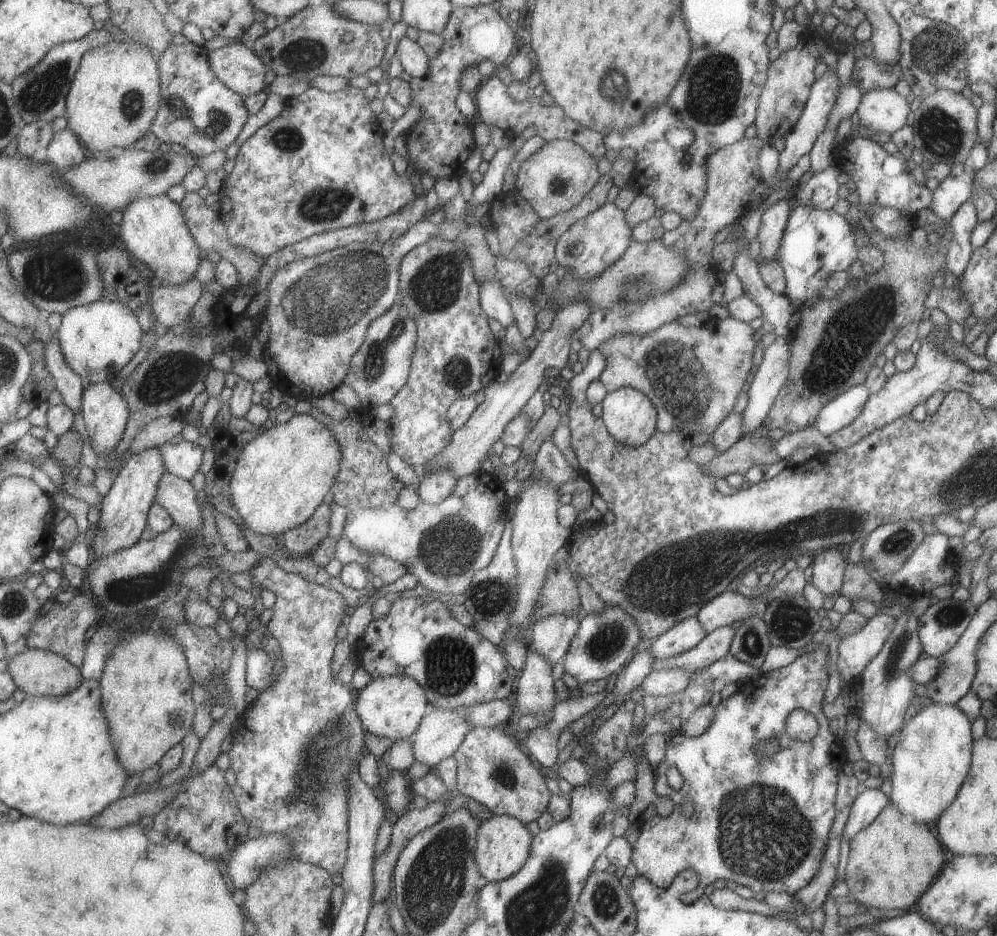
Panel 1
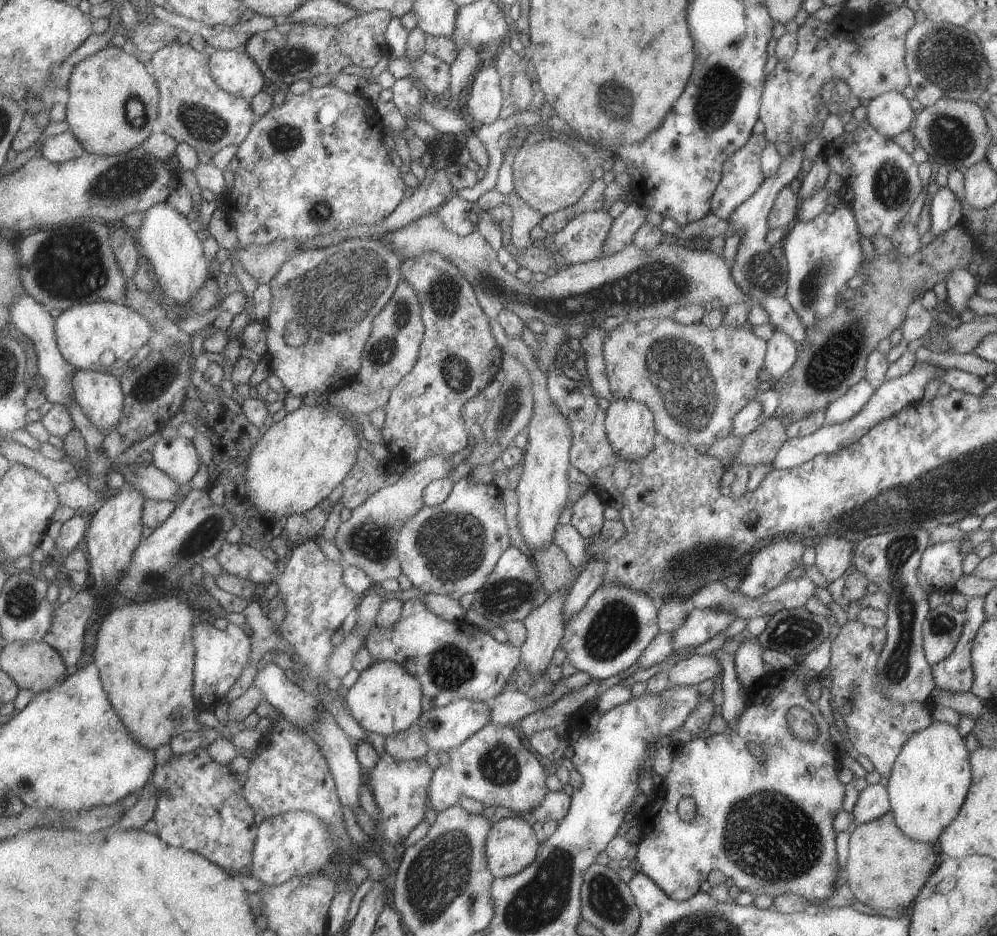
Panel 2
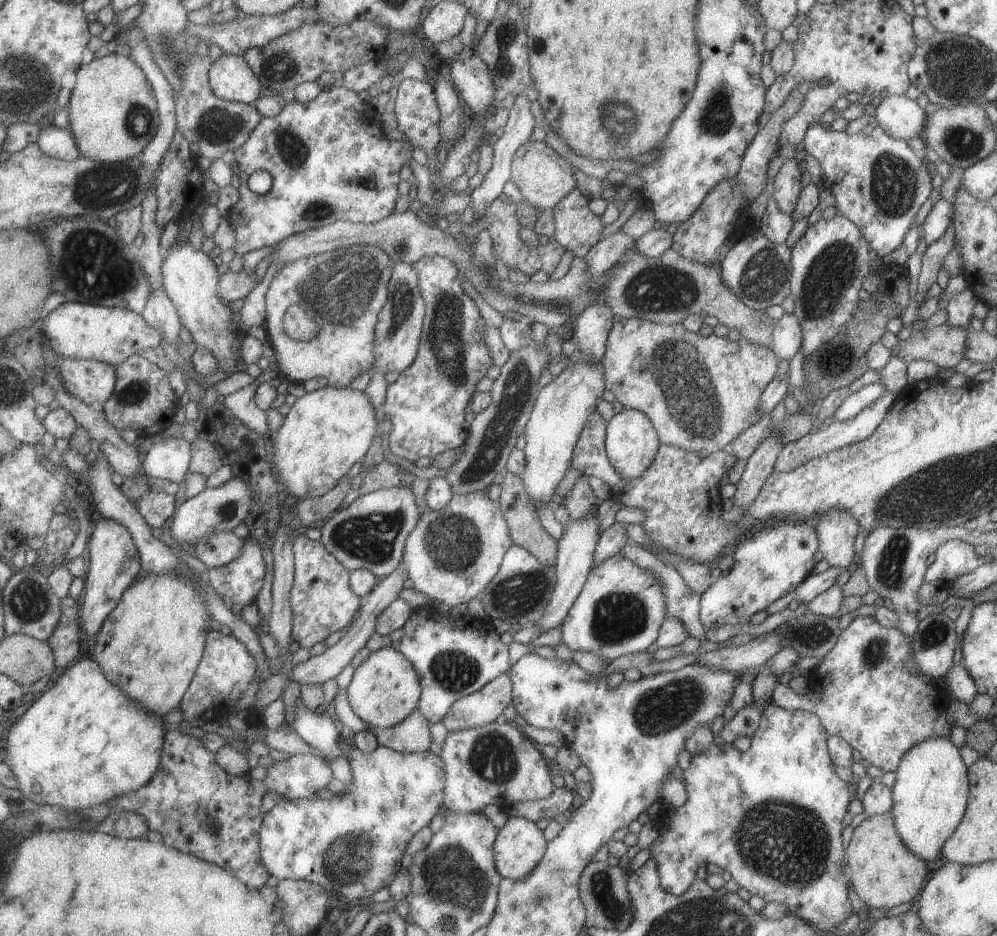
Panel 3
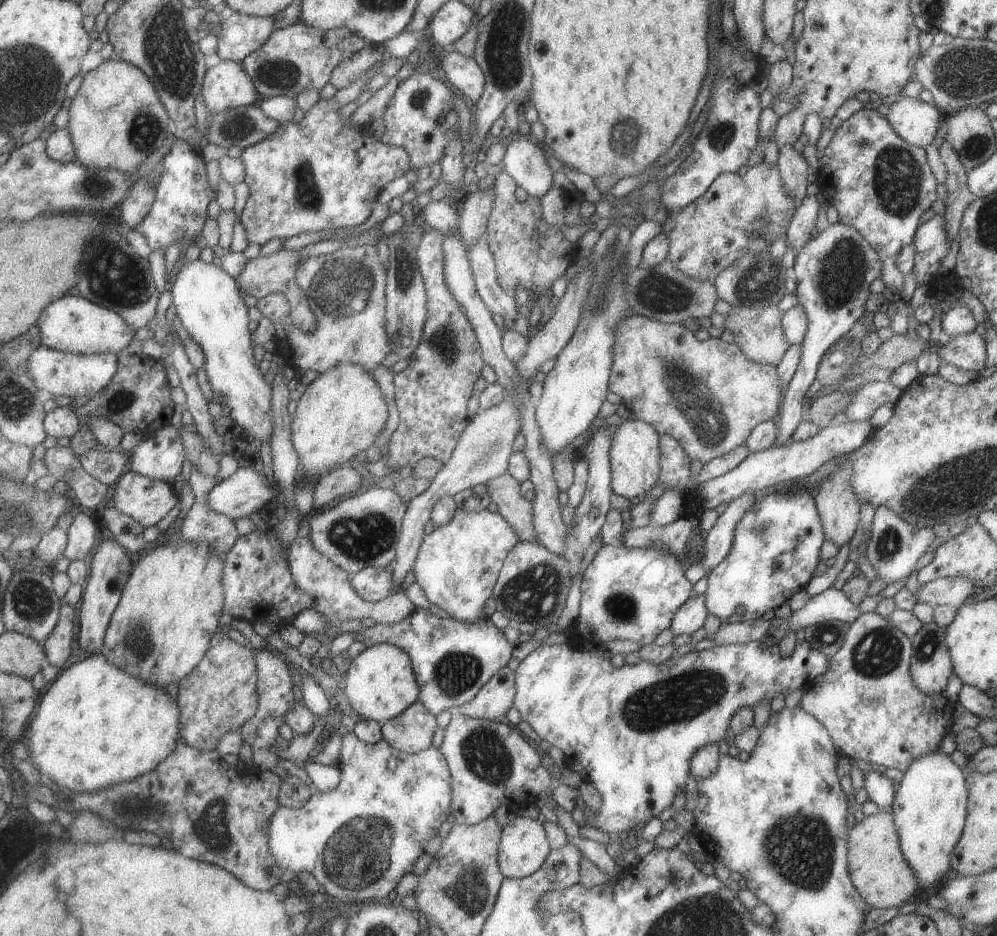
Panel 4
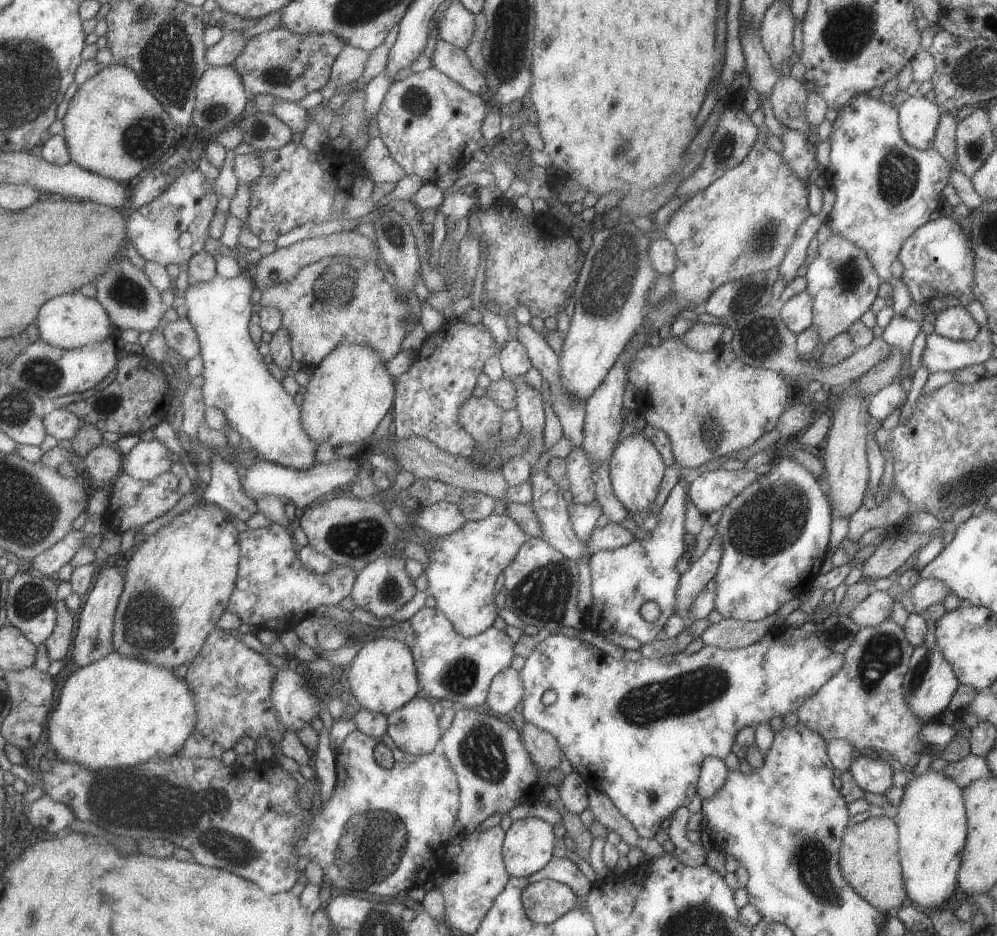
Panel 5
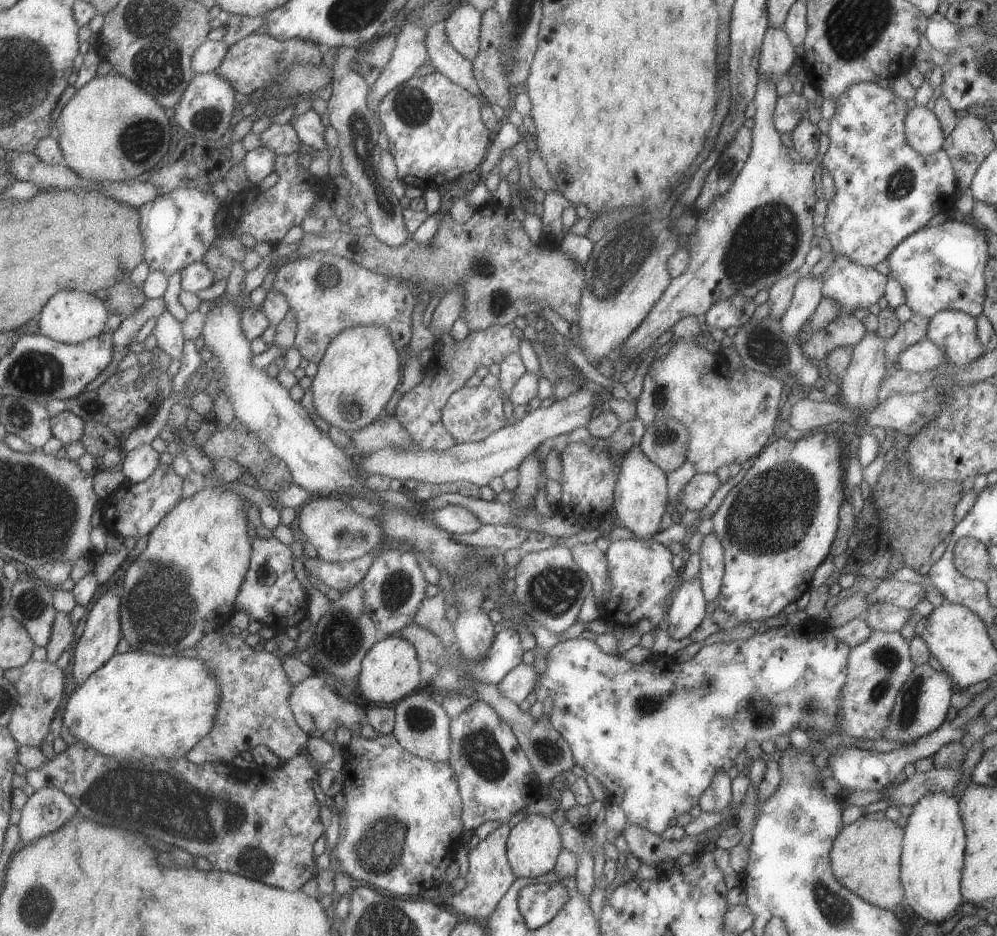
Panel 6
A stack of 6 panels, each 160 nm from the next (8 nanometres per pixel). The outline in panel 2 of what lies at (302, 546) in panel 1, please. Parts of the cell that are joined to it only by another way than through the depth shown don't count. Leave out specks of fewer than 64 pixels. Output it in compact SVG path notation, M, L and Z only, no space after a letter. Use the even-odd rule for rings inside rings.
M325 497L308 511L284 518L282 526L287 531L290 546L297 546L300 542L315 539L320 534L332 506Z

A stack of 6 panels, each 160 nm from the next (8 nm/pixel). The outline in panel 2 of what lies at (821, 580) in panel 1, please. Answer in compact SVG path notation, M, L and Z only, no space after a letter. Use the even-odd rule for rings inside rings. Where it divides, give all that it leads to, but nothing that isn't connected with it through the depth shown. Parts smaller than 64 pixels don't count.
M837 533L826 534L816 545L814 565L827 581L843 576L852 564L853 545Z

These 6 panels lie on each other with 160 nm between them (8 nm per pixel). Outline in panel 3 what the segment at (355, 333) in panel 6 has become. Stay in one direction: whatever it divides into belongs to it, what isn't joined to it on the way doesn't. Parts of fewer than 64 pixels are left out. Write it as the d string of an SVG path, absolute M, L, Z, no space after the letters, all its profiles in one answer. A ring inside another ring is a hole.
M325 384L323 388L296 398L281 430L275 436L269 437L272 464L275 466L277 478L286 486L286 497L295 503L331 490L347 474L353 463L361 460L379 433L379 427L375 424L374 406L363 391L349 386L335 388Z

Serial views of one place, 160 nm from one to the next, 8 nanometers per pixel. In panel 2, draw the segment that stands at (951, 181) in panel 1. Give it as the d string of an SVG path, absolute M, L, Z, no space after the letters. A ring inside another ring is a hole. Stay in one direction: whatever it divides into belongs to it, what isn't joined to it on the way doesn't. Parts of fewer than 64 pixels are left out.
M947 187L939 188L937 192L929 197L931 202L929 208L929 231L932 236L944 234L952 226L961 224L961 203Z

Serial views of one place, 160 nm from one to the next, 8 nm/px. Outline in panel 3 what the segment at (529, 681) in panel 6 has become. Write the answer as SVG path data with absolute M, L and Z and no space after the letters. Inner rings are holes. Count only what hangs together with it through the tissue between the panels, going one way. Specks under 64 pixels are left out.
M507 673L498 674L489 682L486 682L479 690L453 702L449 710L444 714L441 722L447 732L464 728L484 725L501 719L501 714L510 704L512 699L512 682Z

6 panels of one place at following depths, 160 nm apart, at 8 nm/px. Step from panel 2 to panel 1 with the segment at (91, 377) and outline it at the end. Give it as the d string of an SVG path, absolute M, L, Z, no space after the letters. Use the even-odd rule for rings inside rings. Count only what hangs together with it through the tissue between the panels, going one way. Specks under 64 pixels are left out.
M111 381L87 384L84 409L91 447L97 455L116 449L124 437L130 417L130 406L123 392Z

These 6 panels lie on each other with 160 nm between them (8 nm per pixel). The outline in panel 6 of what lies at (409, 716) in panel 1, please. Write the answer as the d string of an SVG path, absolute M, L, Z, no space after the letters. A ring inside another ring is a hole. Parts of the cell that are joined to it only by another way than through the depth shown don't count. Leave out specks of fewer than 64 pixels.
M395 635L381 637L362 658L358 676L358 694L376 705L393 706L410 695L419 684L419 660L410 642Z

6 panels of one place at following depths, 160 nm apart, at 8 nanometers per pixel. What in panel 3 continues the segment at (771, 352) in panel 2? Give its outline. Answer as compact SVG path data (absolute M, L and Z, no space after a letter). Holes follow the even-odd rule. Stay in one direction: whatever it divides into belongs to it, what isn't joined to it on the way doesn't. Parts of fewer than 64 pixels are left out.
M783 313L772 330L770 348L778 360L790 361L802 343L802 328L793 313Z

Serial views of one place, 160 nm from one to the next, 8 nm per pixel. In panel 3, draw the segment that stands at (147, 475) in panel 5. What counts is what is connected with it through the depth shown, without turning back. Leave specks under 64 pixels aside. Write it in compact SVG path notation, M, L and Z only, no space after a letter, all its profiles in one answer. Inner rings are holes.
M163 439L147 452L142 468L150 478L184 482L190 472L192 452L192 443L188 440Z

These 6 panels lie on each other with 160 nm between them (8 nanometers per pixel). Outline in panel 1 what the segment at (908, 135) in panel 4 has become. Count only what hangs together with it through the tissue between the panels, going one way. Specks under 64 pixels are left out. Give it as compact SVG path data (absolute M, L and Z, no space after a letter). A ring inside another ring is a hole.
M875 89L860 95L856 113L861 126L891 134L909 122L911 107L894 89Z

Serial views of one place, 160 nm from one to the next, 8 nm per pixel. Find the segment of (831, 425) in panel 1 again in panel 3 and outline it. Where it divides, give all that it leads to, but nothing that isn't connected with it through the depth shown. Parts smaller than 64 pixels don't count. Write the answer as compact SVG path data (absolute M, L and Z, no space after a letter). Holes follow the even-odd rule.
M880 382L863 385L857 392L852 393L842 400L840 406L834 411L834 420L851 420L866 406L869 406L872 402L880 398L885 391L886 388Z

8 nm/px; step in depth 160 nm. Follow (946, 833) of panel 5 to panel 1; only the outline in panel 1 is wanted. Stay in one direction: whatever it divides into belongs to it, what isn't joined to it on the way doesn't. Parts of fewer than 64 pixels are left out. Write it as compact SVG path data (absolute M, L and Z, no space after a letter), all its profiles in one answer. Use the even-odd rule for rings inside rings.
M934 702L904 724L892 753L892 790L888 799L903 818L931 826L957 796L970 769L972 753L971 723L954 705Z

